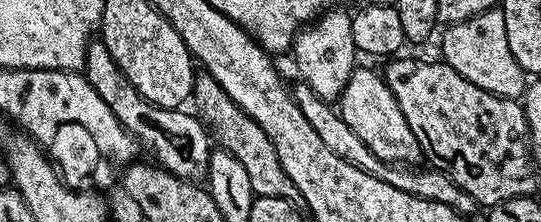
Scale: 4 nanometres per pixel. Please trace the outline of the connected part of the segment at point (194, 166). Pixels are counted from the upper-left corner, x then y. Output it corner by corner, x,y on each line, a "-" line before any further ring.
100,40
89,41
89,49
85,55
83,74
91,86
95,86
95,94
107,102
111,114
119,118
123,127
133,135
142,149
153,152
152,159
160,167
166,168
171,174
190,182
204,177
209,171
209,153
211,151
211,136
204,124
197,119
192,111
181,108
164,108
155,106
127,82
127,74
119,70
115,58
111,58
111,50

